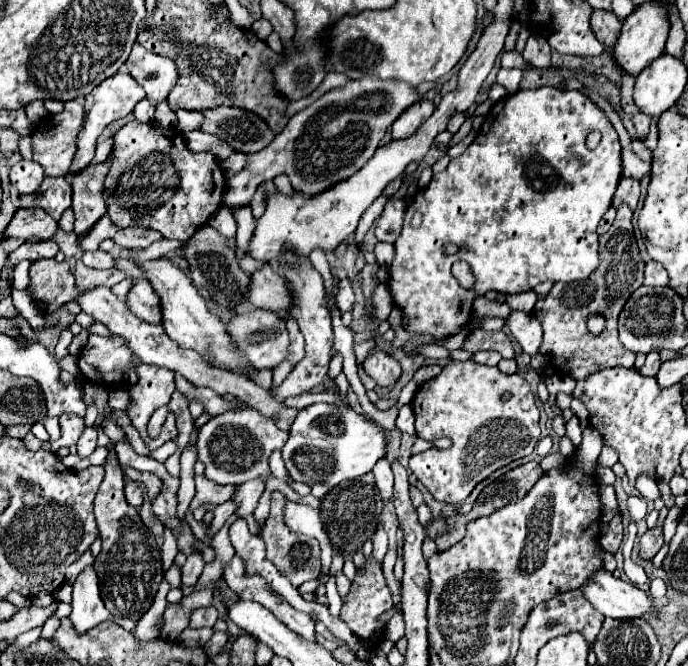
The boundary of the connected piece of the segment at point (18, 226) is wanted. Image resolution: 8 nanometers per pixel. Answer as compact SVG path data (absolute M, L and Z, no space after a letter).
M18 209L4 235L20 241L28 241L32 237L38 241L50 241L56 231L58 223L44 209Z

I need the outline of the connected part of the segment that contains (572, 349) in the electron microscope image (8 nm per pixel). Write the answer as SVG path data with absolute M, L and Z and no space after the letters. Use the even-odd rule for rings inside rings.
M622 203L612 227L600 235L600 265L594 273L574 289L568 283L554 283L552 291L534 307L534 317L544 329L540 353L550 357L556 371L566 373L576 381L606 367L634 367L636 355L620 345L616 331L618 315L630 297L630 289L638 289L644 279L644 261L640 259L630 219L632 211ZM594 311L600 311L606 317L606 331L600 337L590 335L586 329L586 319Z

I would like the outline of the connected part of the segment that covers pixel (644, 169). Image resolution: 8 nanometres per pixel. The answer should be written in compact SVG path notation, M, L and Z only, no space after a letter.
M576 79L565 80L565 83L568 90L575 89L581 91L605 111L605 114L619 136L620 144L622 146L622 161L624 166L622 170L622 177L641 180L647 176L651 169L650 163L642 161L632 152L632 138L630 138L622 123L622 120L618 114L615 113L610 104L604 98L600 97L596 92L589 90L582 82Z

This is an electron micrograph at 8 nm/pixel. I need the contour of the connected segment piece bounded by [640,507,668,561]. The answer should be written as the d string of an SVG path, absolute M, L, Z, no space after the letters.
M660 509L660 517L658 517L658 523L654 529L648 529L642 537L640 537L640 557L642 559L652 559L660 547L664 545L664 539L662 539L662 523L664 523L664 517L666 517L668 509Z

